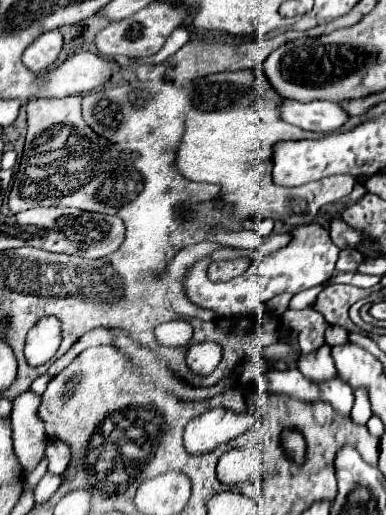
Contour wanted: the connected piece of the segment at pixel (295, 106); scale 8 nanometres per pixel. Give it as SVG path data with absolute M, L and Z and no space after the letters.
M285 99L281 105L281 117L301 129L319 133L335 133L349 121L349 113L331 101L297 103Z

